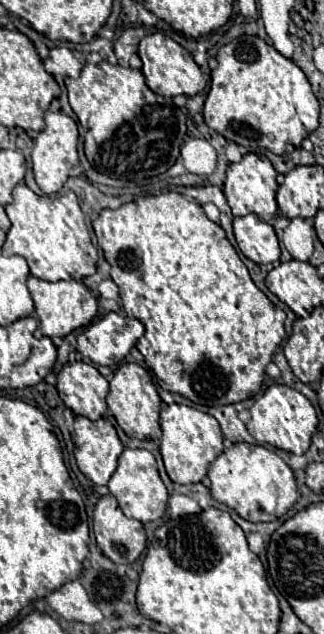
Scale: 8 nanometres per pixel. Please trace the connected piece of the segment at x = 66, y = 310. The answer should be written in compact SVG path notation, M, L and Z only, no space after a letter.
M28 277L28 291L34 299L34 309L40 319L38 333L46 337L66 337L72 331L86 327L98 313L98 299L90 293L90 289L80 281L42 281L38 277Z

